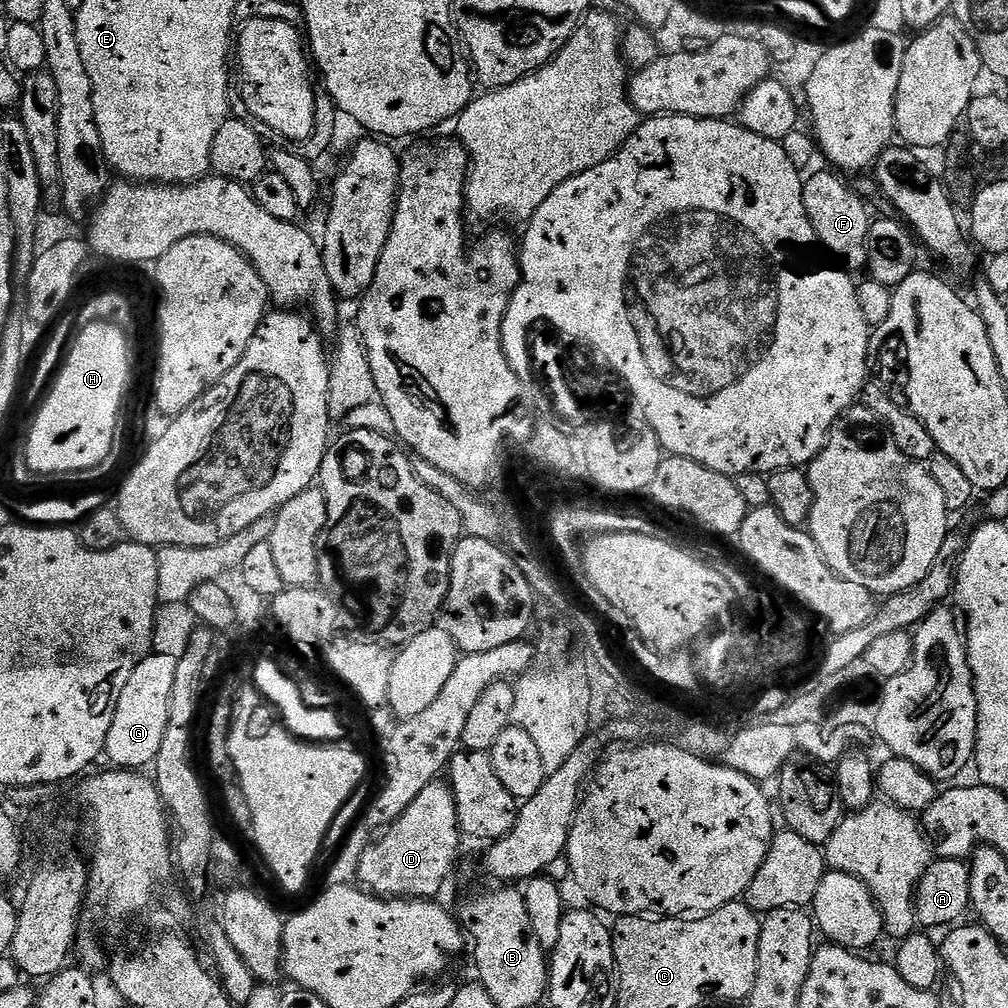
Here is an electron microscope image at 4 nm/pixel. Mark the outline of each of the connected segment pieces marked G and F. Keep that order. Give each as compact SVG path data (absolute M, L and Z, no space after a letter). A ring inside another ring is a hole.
M153 651L136 667L134 674L130 674L130 682L126 682L126 690L122 690L116 703L114 722L110 722L110 734L104 747L107 759L112 759L117 769L144 770L147 764L149 767L155 761L158 750L162 747L162 734L166 734L166 722L170 718L170 690L174 690L176 661L174 657Z
M835 171L816 172L804 181L804 201L806 214L810 218L810 226L814 226L814 234L821 245L824 244L840 256L839 263L845 269L863 269L868 263L868 231L872 225L868 208L864 200Z

